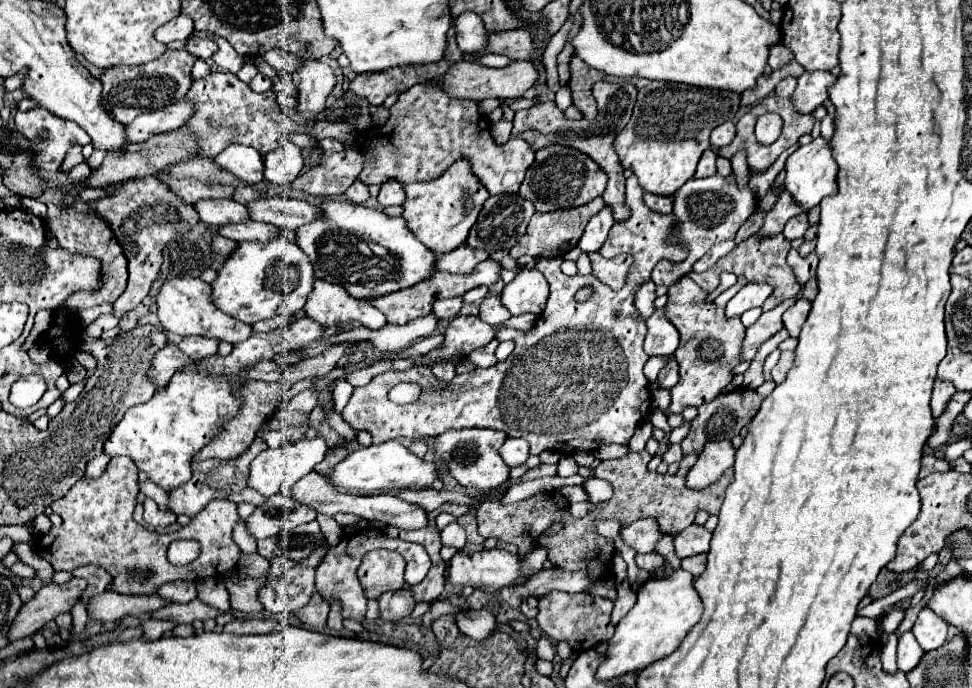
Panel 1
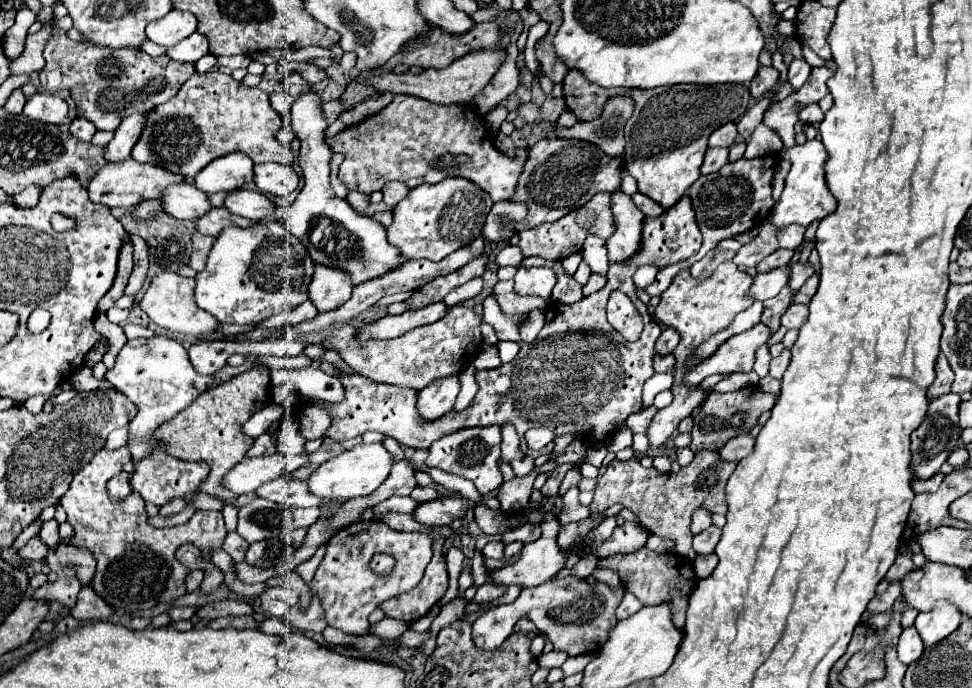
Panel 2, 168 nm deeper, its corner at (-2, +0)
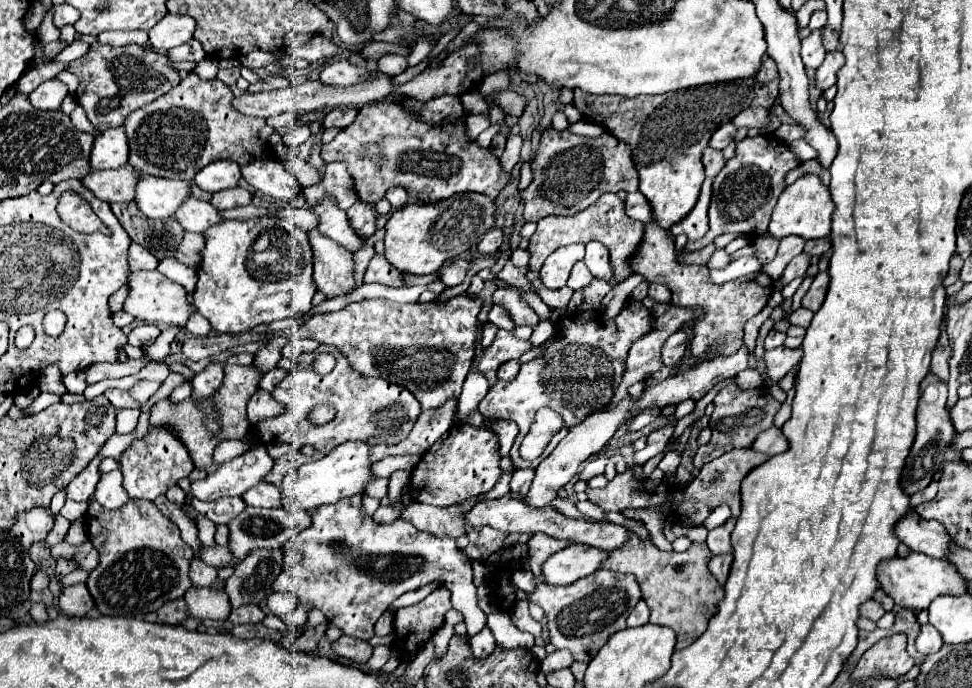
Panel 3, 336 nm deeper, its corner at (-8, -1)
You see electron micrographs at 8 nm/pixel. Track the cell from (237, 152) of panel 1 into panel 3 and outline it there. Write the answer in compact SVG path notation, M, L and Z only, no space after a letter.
M219 160L219 162L211 162L211 166L205 166L203 170L199 170L199 174L195 174L195 184L207 192L221 192L227 188L235 188L241 180L241 172L239 172L239 164L231 162L231 160Z

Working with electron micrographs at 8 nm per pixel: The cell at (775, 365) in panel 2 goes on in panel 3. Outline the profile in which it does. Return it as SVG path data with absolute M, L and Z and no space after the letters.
M775 348L775 350L765 350L765 362L767 362L767 374L771 380L781 380L801 358L801 350L791 350L791 348Z

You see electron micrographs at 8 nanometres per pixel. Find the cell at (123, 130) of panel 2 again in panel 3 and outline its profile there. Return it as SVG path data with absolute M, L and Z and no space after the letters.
M113 128L95 136L91 148L91 170L115 170L127 164L129 146L123 128Z

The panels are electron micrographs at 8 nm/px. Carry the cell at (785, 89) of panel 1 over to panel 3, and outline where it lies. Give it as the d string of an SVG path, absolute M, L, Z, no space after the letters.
M813 30L807 38L801 40L803 48L801 48L801 56L803 56L803 64L807 68L817 70L827 54L827 50L823 50L823 32L821 30Z

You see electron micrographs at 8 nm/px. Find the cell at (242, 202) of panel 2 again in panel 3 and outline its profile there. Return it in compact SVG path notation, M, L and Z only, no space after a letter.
M239 186L231 188L231 190L223 190L223 192L215 192L211 196L211 206L215 206L217 210L227 210L227 208L237 208L237 206L245 206L251 204L251 194Z

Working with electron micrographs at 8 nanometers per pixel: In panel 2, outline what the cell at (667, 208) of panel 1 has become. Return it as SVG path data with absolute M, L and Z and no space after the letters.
M635 193L633 195L633 203L647 215L647 217L657 217L657 215L661 215L665 209L661 209L661 205L657 205L653 199L649 199L649 197L645 197L643 193Z

